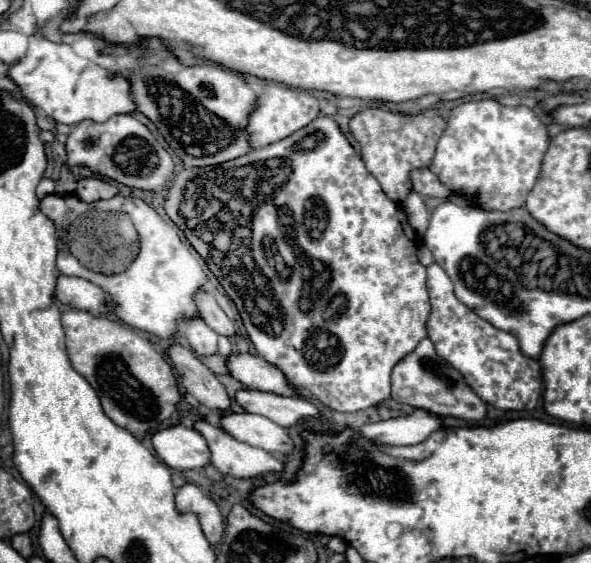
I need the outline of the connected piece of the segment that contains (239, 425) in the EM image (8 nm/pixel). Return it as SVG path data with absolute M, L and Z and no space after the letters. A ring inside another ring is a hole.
M226 413L222 417L222 427L228 431L234 439L248 443L252 447L260 447L270 453L282 453L290 455L294 449L294 443L288 435L288 431L274 421L254 415L254 413Z

